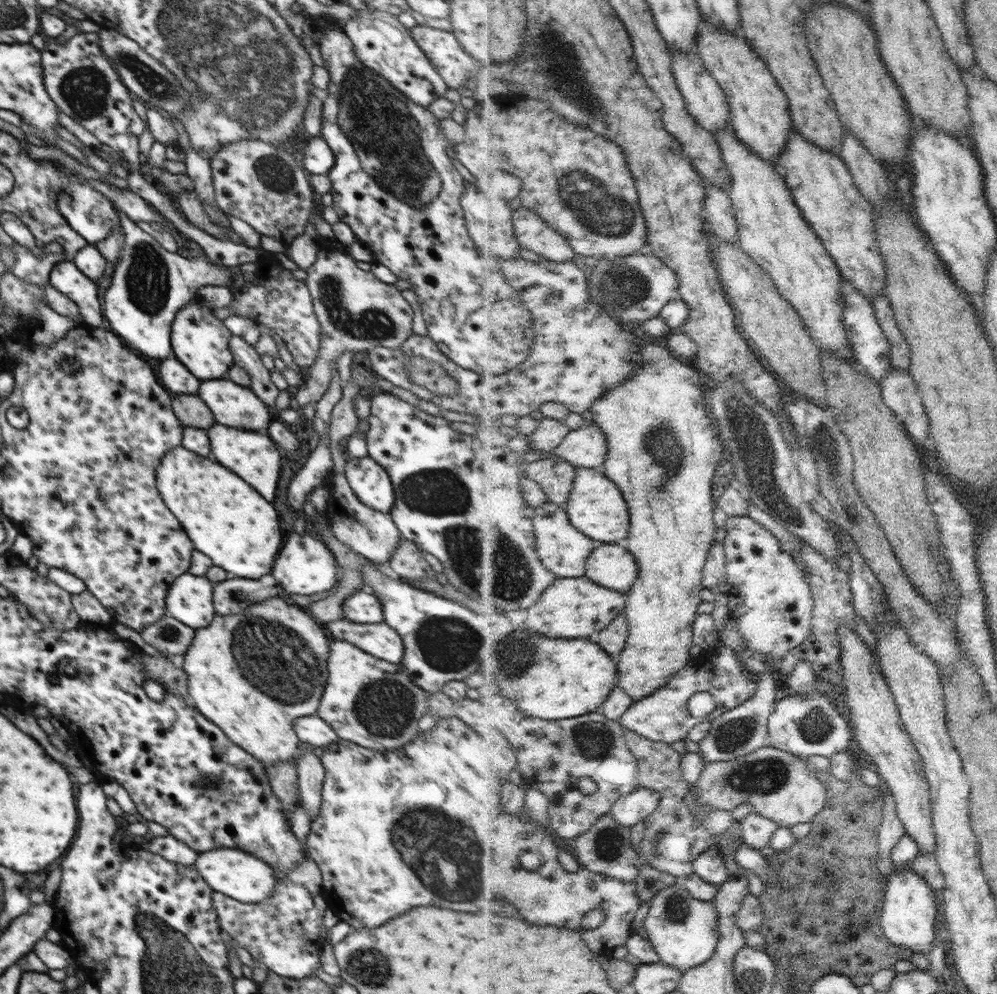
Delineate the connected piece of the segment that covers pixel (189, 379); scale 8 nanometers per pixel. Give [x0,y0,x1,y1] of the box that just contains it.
[155,357,200,394]

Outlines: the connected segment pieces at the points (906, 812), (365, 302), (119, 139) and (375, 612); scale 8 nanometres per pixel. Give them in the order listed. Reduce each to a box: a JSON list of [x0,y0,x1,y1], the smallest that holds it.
[[841,626,937,854],[296,250,414,410],[41,32,144,170],[343,590,384,623]]

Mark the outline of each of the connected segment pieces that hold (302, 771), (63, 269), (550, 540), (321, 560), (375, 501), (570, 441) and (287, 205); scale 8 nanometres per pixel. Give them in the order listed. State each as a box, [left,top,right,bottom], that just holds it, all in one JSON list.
[[296,749,326,820],[48,261,104,328],[535,501,597,578],[274,531,336,594],[345,458,395,512],[556,421,610,469],[210,138,315,244]]

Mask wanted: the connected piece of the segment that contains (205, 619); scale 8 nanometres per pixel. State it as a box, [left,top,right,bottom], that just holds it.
[167,574,217,630]

